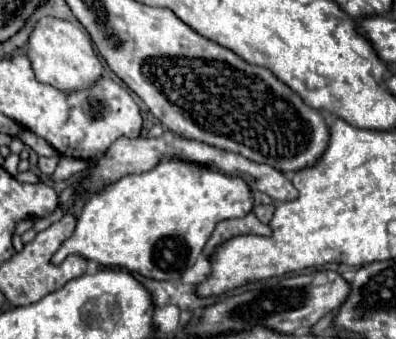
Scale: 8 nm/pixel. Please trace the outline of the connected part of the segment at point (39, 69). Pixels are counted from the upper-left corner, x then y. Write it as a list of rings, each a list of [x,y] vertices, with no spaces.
[[[43,17],[35,23],[35,29],[27,39],[27,57],[37,81],[53,85],[67,93],[93,85],[103,73],[103,65],[95,55],[89,33],[69,21],[55,17]]]

